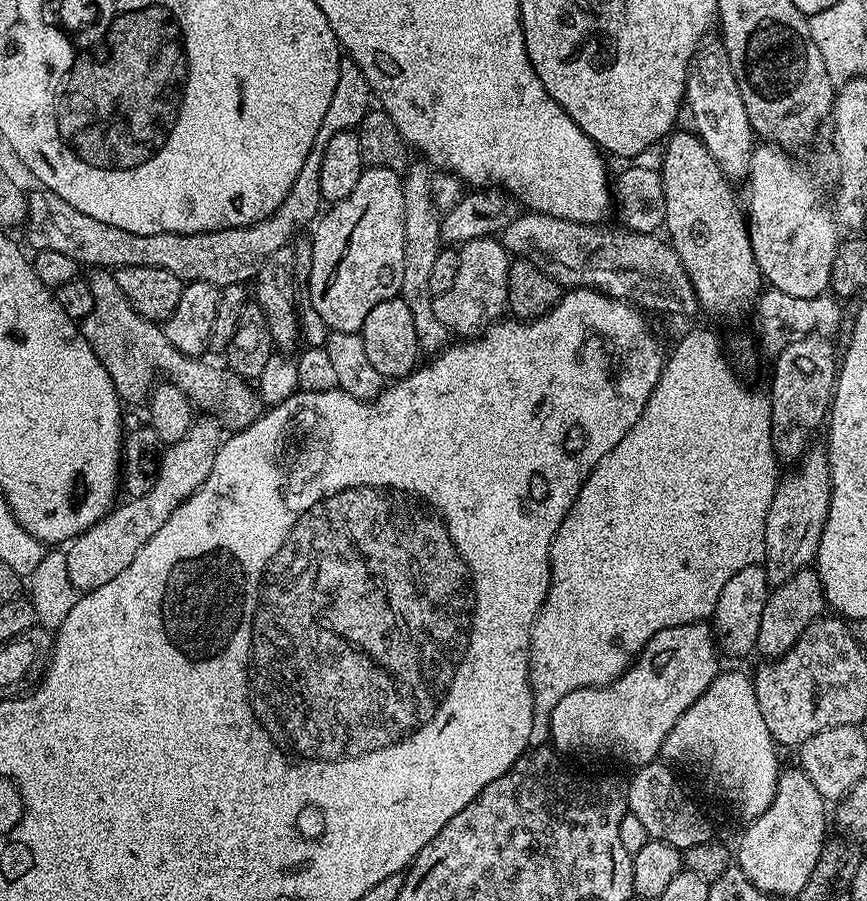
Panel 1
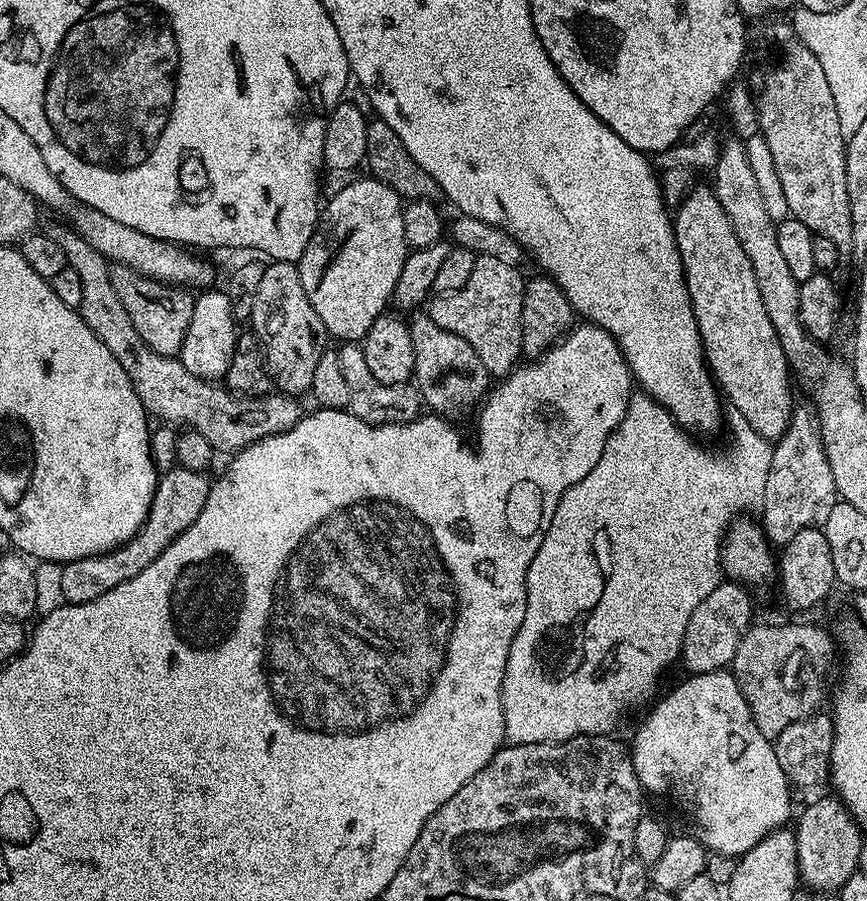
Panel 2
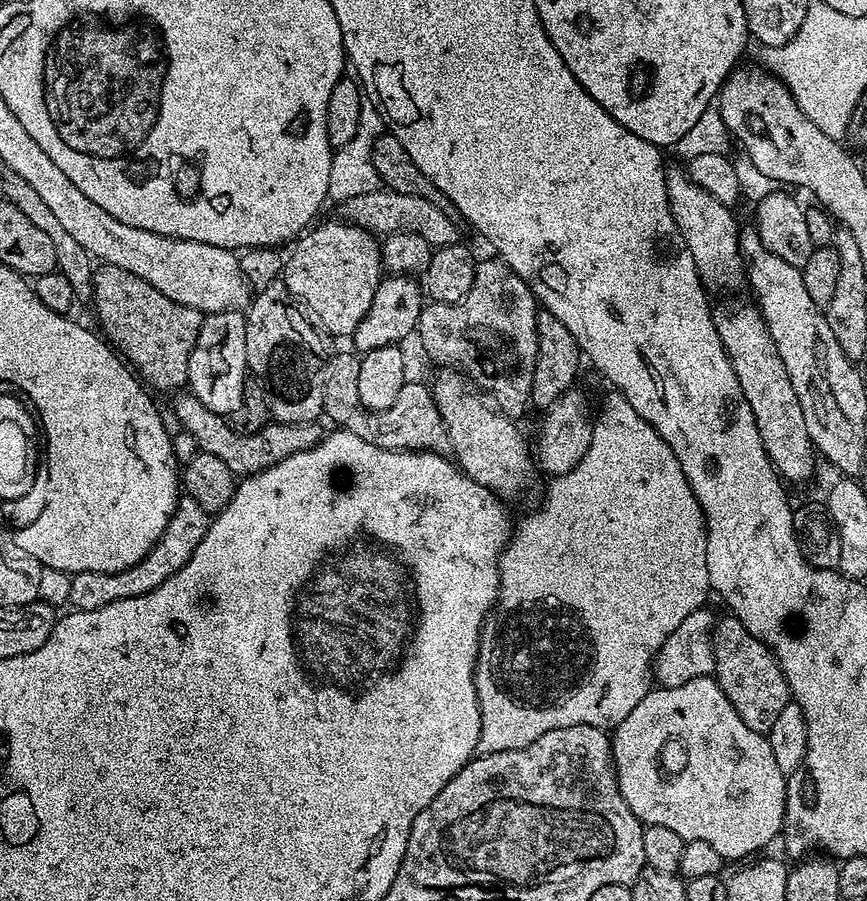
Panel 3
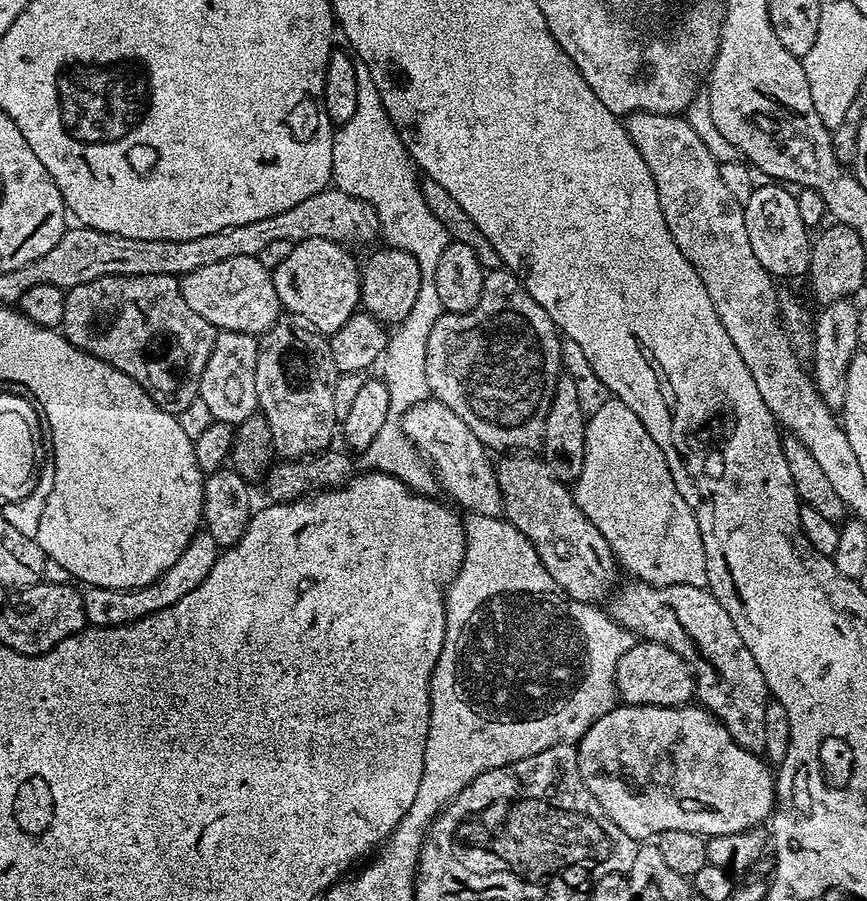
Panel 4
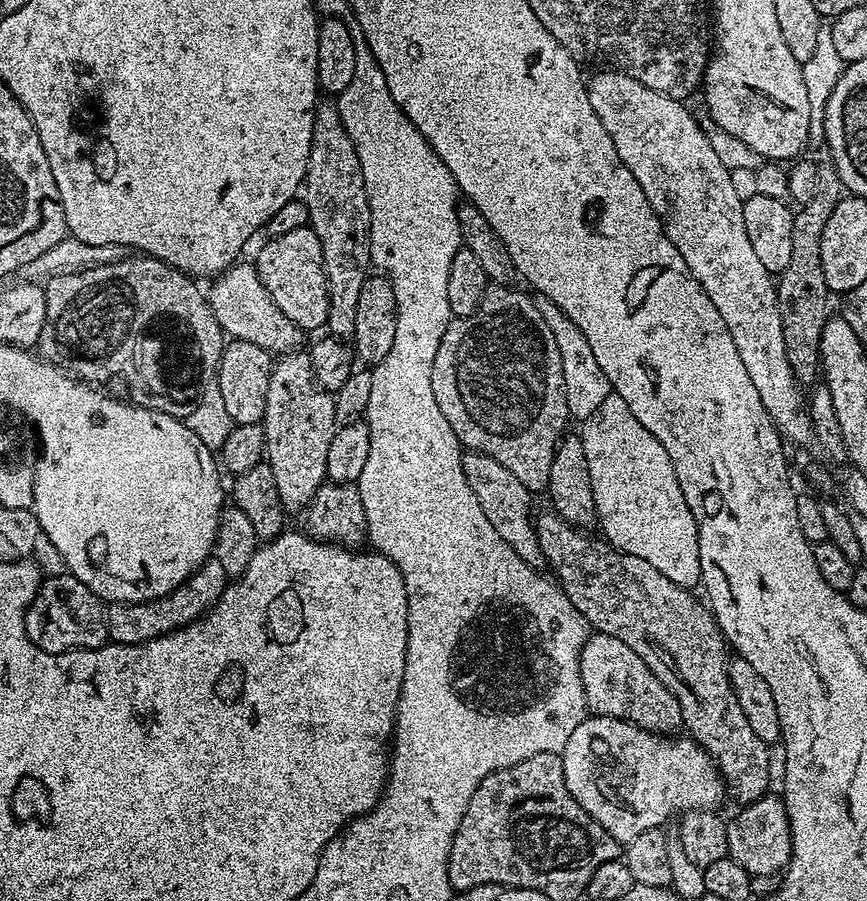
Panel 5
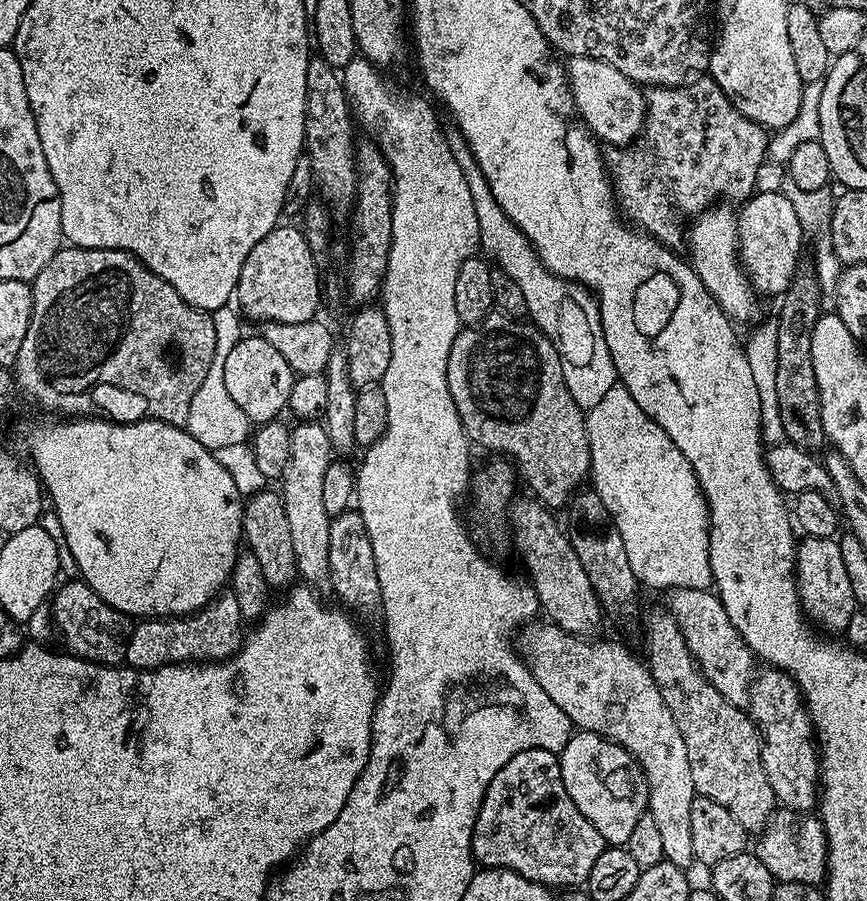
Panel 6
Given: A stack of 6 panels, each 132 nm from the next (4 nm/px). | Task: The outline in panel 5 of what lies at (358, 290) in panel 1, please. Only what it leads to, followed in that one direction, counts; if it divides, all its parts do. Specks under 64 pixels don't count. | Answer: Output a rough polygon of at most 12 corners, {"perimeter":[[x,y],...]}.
{"perimeter":[[311,226],[254,257],[274,306],[302,330],[328,322],[322,242]]}

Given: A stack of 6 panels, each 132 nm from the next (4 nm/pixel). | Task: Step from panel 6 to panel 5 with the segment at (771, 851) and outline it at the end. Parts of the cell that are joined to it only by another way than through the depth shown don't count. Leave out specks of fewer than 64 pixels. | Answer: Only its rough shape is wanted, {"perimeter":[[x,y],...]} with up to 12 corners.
{"perimeter":[[765,794],[727,821],[727,859],[752,876],[792,857],[786,806]]}

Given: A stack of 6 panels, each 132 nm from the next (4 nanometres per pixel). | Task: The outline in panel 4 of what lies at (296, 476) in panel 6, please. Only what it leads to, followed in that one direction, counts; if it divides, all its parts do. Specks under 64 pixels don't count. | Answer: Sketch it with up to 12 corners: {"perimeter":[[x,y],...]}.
{"perimeter":[[295,318],[259,337],[254,382],[275,455],[325,451],[338,373]]}

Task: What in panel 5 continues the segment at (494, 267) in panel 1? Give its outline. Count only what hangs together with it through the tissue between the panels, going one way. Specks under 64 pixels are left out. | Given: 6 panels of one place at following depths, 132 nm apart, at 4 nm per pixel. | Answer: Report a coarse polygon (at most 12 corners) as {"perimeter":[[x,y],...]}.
{"perimeter":[[527,291],[453,319],[430,382],[465,449],[543,493],[570,424]]}

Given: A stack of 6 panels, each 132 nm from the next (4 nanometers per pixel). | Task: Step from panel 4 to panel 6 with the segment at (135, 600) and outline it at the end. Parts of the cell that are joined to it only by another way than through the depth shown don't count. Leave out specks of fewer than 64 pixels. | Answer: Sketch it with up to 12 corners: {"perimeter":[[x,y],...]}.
{"perimeter":[[224,590],[191,616],[141,619],[124,658],[135,669],[219,662],[246,621]]}

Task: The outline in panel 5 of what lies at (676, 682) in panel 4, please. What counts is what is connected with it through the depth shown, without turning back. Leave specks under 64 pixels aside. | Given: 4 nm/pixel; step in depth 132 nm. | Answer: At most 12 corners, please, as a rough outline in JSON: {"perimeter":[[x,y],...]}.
{"perimeter":[[601,632],[580,652],[589,713],[661,734],[678,698],[622,642]]}

